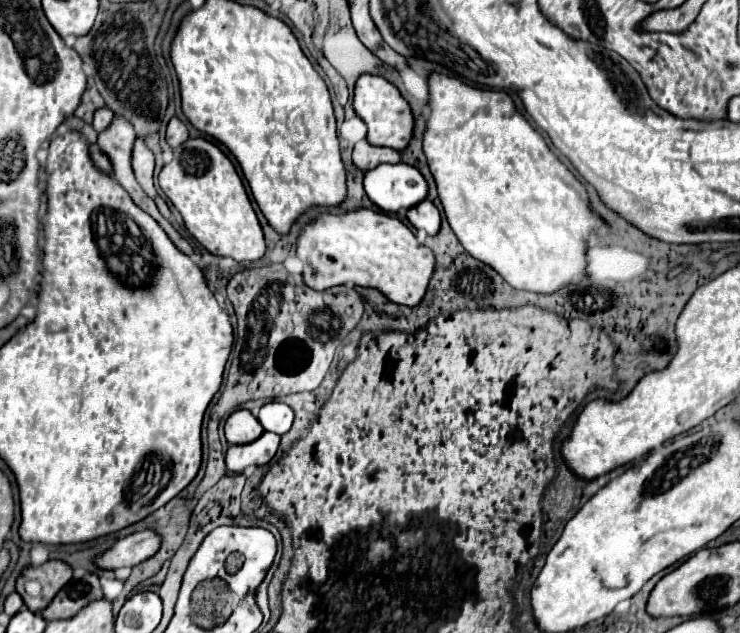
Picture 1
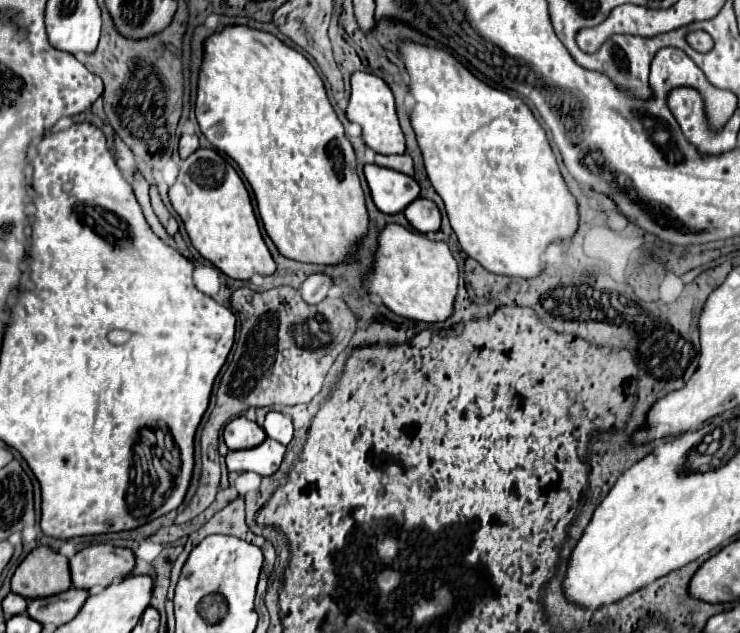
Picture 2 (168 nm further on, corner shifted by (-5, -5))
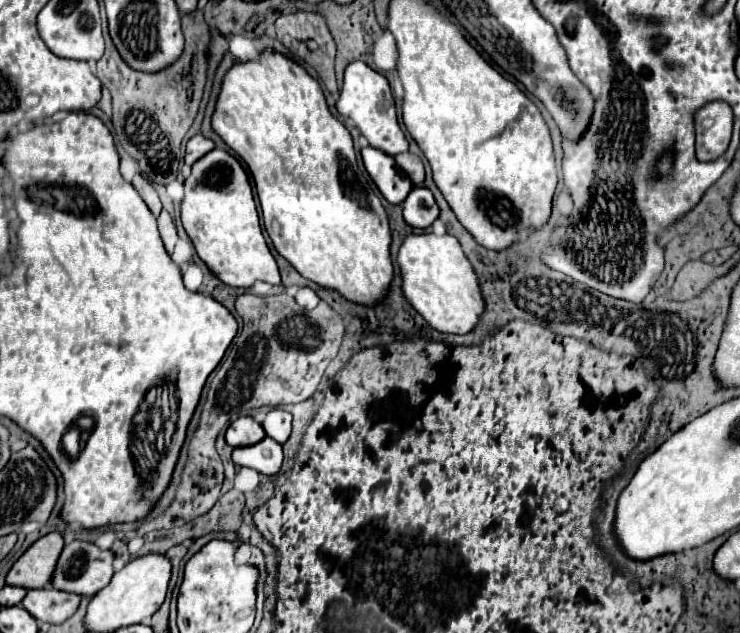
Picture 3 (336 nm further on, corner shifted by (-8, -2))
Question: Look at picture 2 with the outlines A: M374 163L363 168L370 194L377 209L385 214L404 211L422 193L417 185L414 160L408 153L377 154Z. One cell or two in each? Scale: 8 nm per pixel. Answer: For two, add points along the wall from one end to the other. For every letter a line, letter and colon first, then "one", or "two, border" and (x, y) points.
A: two, border (374, 163), (394, 170), (414, 176)

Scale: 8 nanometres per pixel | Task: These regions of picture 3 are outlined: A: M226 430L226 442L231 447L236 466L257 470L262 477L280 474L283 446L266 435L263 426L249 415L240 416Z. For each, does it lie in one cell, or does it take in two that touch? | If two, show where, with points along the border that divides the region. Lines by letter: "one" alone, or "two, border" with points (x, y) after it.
A: two, border (266, 436), (255, 443), (242, 445), (232, 450)

